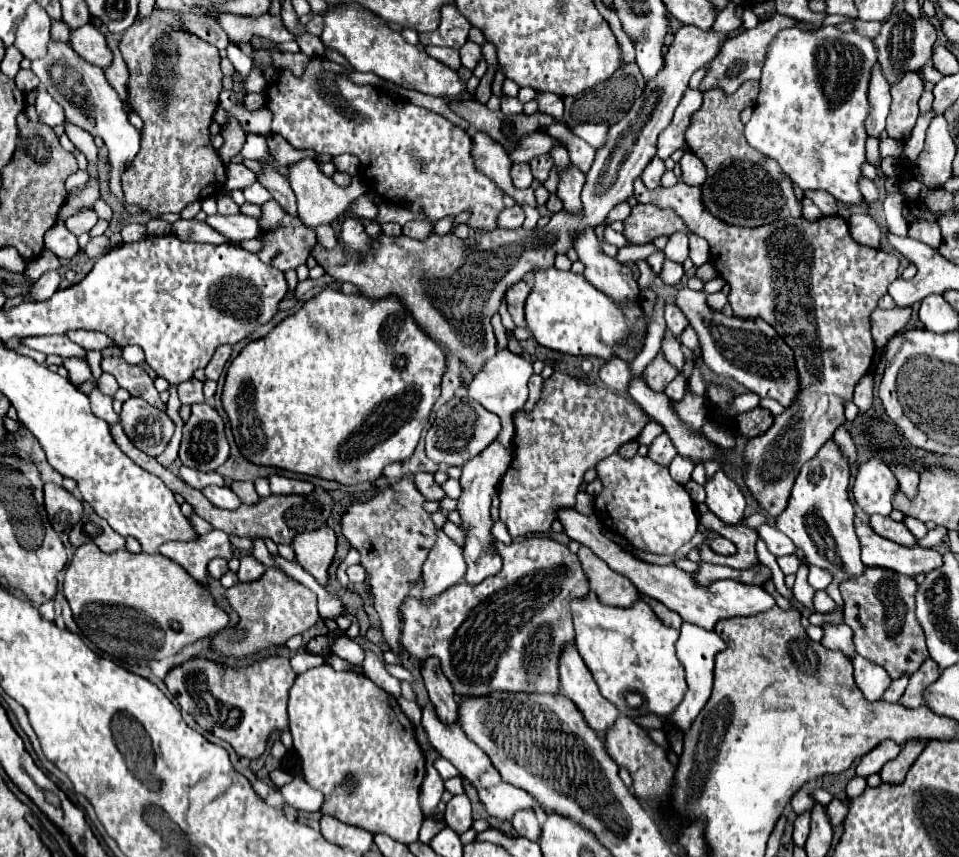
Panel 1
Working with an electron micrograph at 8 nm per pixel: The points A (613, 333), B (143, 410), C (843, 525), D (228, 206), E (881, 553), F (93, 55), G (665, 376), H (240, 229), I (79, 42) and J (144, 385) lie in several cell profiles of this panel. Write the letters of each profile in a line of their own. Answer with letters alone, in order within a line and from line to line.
A
B
C
D
E
F I
G
H
J

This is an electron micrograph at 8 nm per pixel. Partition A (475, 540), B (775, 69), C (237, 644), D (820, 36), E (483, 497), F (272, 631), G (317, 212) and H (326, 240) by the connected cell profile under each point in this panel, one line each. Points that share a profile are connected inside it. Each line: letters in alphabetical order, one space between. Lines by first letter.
A E
B D
C F
G
H

